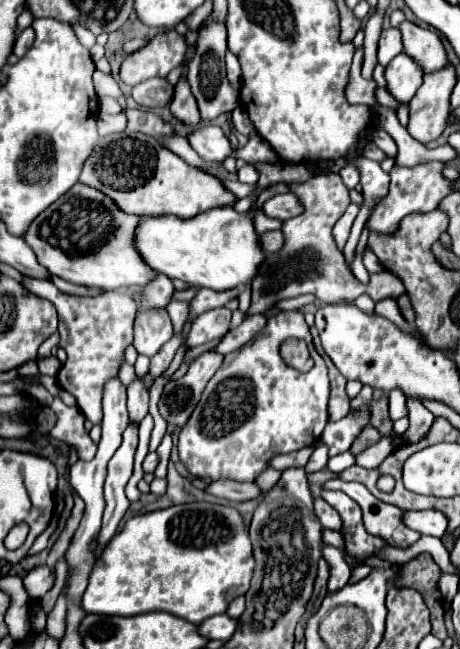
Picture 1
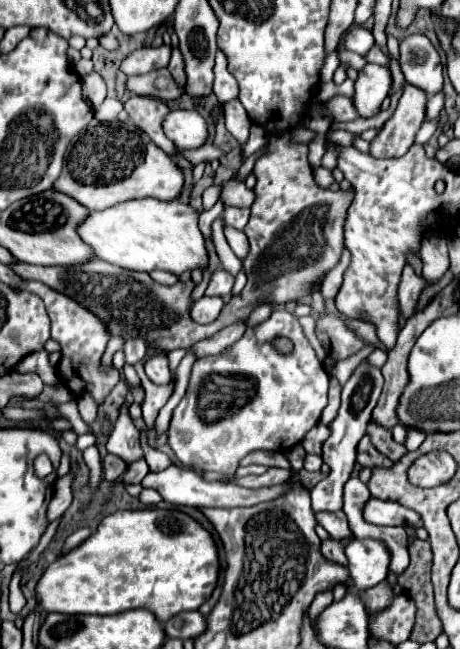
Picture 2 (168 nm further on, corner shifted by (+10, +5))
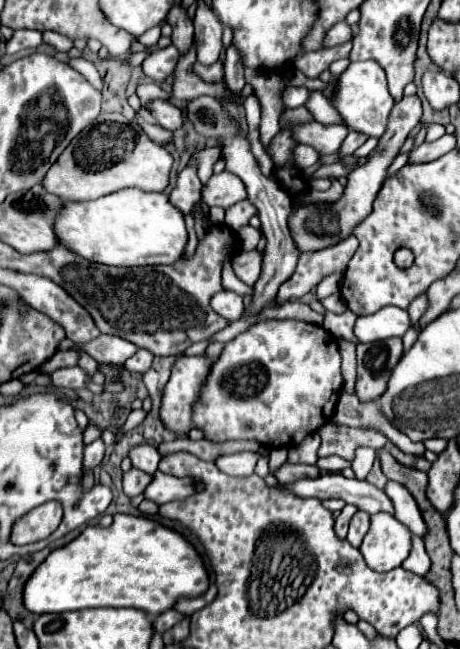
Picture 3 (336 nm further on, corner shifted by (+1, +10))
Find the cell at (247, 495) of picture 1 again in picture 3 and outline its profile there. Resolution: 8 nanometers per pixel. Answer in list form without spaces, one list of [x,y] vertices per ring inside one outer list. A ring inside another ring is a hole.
[[[285,462],[277,472],[275,478],[279,480],[279,484],[293,484],[301,478],[317,478],[321,474],[321,470],[317,466],[305,466],[305,464],[289,464]]]

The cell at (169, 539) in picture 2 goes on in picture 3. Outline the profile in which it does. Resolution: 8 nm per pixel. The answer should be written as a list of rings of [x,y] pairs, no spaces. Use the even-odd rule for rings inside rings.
[[[115,514],[109,528],[87,526],[75,540],[69,544],[51,550],[51,554],[35,568],[23,586],[23,606],[33,614],[51,614],[51,612],[69,612],[83,608],[135,608],[143,610],[151,620],[161,612],[173,608],[179,596],[199,596],[207,590],[209,578],[199,558],[197,550],[177,532],[149,520],[145,516]]]

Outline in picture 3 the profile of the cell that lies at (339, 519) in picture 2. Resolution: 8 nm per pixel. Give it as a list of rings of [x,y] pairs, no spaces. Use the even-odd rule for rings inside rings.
[[[357,512],[357,516],[353,516],[353,520],[349,524],[349,534],[347,534],[349,544],[359,548],[367,530],[369,530],[369,514],[367,512]]]

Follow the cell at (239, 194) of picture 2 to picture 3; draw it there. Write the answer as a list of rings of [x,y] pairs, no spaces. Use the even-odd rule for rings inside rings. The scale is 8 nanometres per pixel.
[[[231,172],[213,174],[209,182],[201,188],[201,202],[207,204],[209,208],[221,206],[227,210],[229,206],[237,204],[243,198],[247,198],[245,186],[241,184],[241,180],[237,180],[237,176],[231,176]]]

